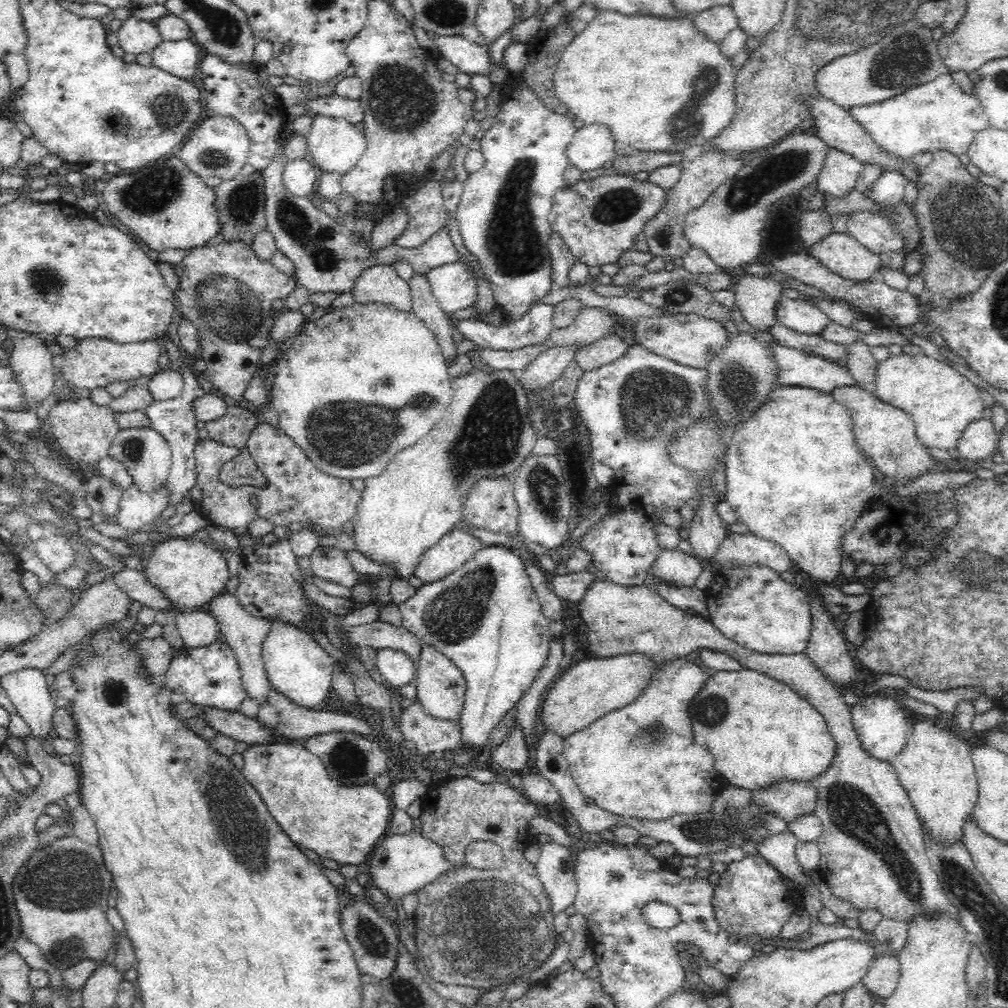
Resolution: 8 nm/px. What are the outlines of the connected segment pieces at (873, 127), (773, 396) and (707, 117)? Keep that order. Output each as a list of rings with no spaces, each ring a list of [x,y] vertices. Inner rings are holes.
[[[948,73],[886,101],[854,107],[848,112],[882,151],[901,160],[912,160],[917,154],[934,154],[940,150],[960,156],[968,151],[973,139],[990,126],[974,94],[964,94]]]
[[[783,385],[780,390],[770,392],[768,400],[760,406],[748,420],[738,422],[734,436],[730,440],[728,446],[728,454],[726,454],[726,480],[727,493],[726,500],[737,514],[740,522],[748,526],[752,535],[756,535],[762,539],[774,541],[781,546],[788,554],[789,558],[796,562],[796,568],[800,568],[800,572],[804,574],[807,580],[812,578],[814,584],[812,588],[816,588],[818,582],[832,582],[839,574],[841,574],[840,554],[842,554],[841,542],[845,534],[854,526],[857,518],[861,515],[863,506],[871,502],[874,494],[874,477],[877,475],[876,469],[862,453],[859,444],[853,434],[853,418],[850,414],[850,409],[843,403],[834,400],[830,392],[822,390],[804,388],[803,386]]]
[[[599,11],[596,18],[580,34],[577,34],[562,51],[554,76],[554,91],[556,97],[567,107],[571,117],[576,117],[583,124],[606,125],[614,135],[616,143],[625,143],[636,151],[664,151],[664,153],[680,153],[690,146],[710,147],[711,143],[730,124],[736,114],[735,79],[737,72],[728,56],[724,56],[719,44],[708,40],[696,28],[689,16],[679,15],[673,18],[651,16],[651,14],[632,14],[626,16],[616,11]]]

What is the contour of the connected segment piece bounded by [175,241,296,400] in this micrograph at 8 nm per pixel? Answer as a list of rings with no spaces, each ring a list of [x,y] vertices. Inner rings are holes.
[[[242,241],[218,242],[198,247],[188,252],[181,262],[182,274],[178,275],[178,298],[182,314],[195,324],[198,331],[199,346],[207,369],[203,372],[211,384],[233,400],[243,399],[244,391],[253,379],[254,372],[261,362],[263,348],[268,344],[277,312],[273,304],[278,298],[286,297],[296,288],[295,280],[282,273],[271,262],[266,263],[254,254],[250,246]]]

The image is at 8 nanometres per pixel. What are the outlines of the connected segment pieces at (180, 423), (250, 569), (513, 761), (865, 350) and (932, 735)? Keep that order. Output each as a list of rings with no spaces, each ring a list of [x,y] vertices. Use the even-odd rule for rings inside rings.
[[[182,364],[182,374],[184,374],[184,384],[181,395],[179,397],[165,400],[153,401],[150,406],[144,408],[144,413],[149,418],[150,427],[156,432],[159,432],[169,444],[171,450],[171,467],[169,470],[168,480],[166,484],[166,491],[168,491],[168,504],[164,510],[158,514],[158,518],[154,520],[150,530],[158,531],[162,527],[168,526],[167,521],[176,514],[176,508],[180,506],[184,497],[188,495],[191,488],[198,480],[198,471],[196,466],[196,459],[194,459],[194,442],[198,438],[198,431],[196,430],[196,417],[192,413],[192,400],[204,396],[204,389],[198,385],[196,377],[194,376],[194,368]]]
[[[288,539],[261,545],[255,552],[244,549],[242,558],[242,566],[237,576],[240,585],[235,594],[238,603],[245,606],[248,613],[268,621],[276,618],[277,621],[294,627],[310,624],[313,616],[318,618],[313,603],[305,598],[299,588],[298,580],[302,579],[302,576]]]
[[[517,724],[515,726],[514,732],[502,744],[497,746],[491,756],[495,767],[506,768],[506,770],[514,772],[526,768],[528,749],[524,745],[524,737],[522,736],[520,725]]]
[[[866,343],[848,345],[847,352],[846,366],[848,366],[850,377],[854,381],[852,386],[863,391],[868,390],[868,386],[875,383],[875,372],[879,362],[873,358],[870,347]]]
[[[925,717],[911,727],[908,740],[900,754],[890,757],[900,784],[921,818],[921,825],[930,835],[944,845],[954,845],[962,839],[962,826],[972,817],[972,806],[978,798],[976,769],[971,759],[968,741],[950,729],[944,729]]]

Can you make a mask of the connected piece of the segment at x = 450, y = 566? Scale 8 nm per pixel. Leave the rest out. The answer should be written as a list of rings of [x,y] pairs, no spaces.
[[[464,529],[451,530],[422,554],[414,576],[423,584],[437,582],[470,561],[482,546]]]

